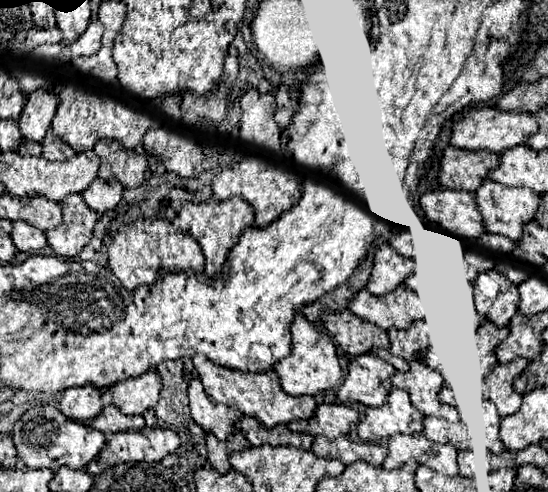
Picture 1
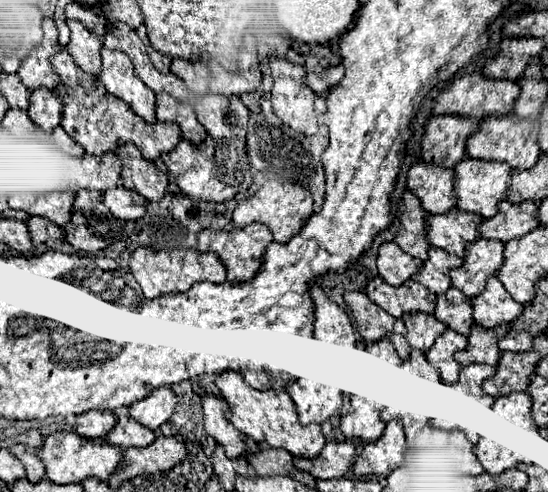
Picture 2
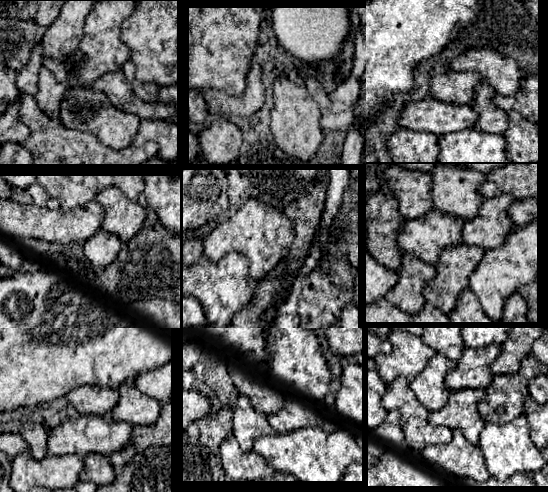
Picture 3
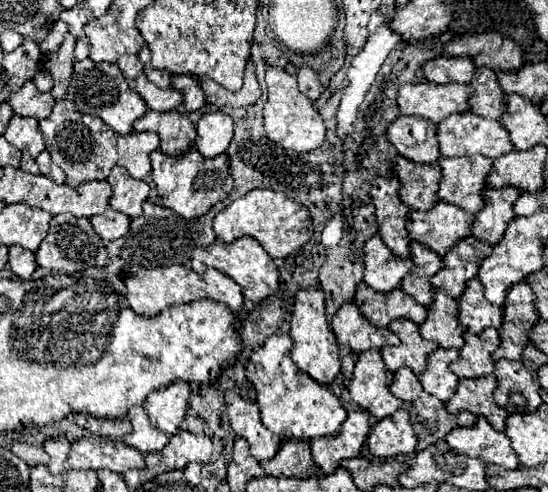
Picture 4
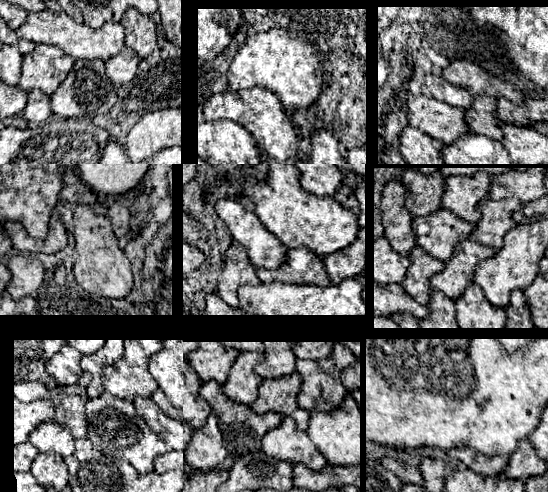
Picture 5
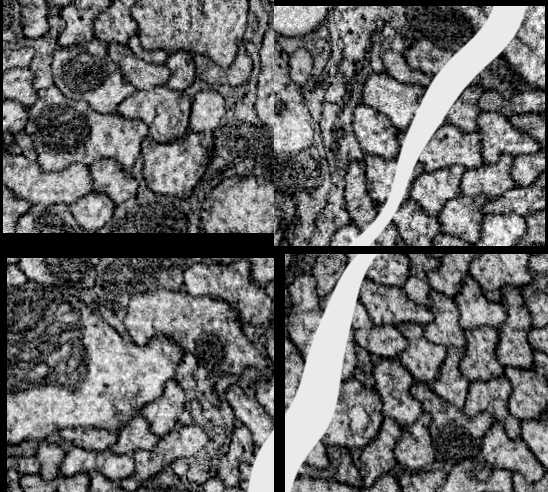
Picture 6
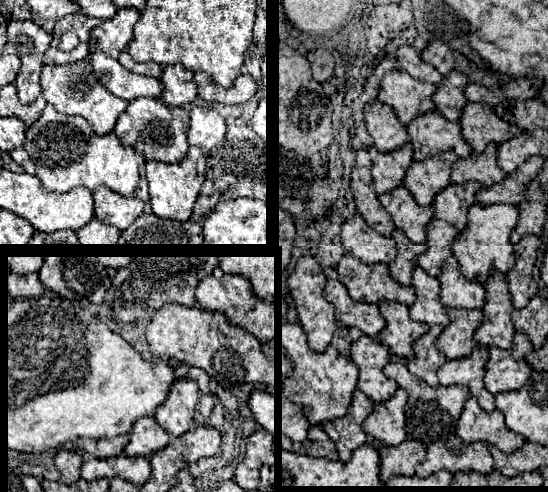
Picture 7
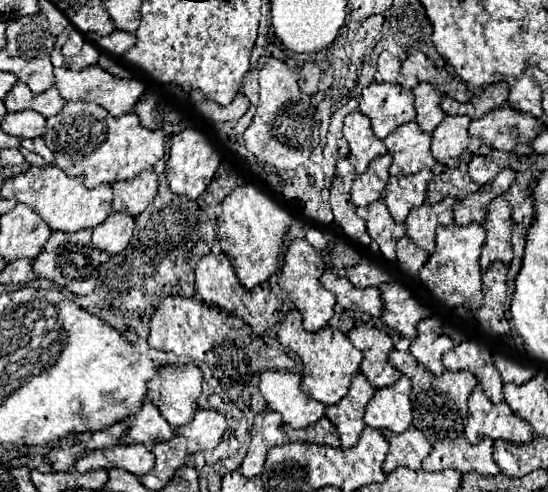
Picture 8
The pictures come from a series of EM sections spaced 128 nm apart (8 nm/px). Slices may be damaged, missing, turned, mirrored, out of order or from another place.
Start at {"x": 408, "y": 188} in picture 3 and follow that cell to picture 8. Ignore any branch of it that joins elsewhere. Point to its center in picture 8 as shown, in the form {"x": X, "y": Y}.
{"x": 368, "y": 188}

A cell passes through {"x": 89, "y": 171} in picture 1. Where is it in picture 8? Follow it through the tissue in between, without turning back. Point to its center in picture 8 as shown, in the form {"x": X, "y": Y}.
{"x": 64, "y": 201}

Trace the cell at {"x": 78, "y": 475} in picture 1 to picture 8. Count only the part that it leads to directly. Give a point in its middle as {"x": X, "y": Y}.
{"x": 122, "y": 482}

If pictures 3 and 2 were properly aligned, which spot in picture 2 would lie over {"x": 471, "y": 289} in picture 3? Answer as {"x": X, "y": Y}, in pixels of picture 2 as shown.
{"x": 485, "y": 271}

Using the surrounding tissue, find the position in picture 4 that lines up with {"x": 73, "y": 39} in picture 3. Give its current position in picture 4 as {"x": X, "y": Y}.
{"x": 94, "y": 16}

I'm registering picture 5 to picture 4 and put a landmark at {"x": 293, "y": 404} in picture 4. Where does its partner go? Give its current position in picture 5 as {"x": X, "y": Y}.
{"x": 293, "y": 221}

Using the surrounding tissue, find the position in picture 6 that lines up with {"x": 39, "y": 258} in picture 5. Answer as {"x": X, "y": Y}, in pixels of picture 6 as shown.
{"x": 225, "y": 89}

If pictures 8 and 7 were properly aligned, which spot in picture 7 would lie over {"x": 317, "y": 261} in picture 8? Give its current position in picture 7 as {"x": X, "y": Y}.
{"x": 318, "y": 272}

